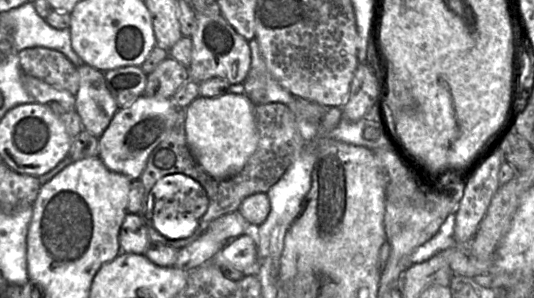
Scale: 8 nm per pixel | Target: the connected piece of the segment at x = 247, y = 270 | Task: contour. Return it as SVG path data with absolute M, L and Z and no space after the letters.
M249 235L230 240L211 261L218 266L232 265L245 275L258 275L260 268L257 244Z

